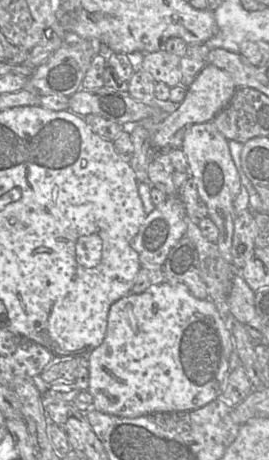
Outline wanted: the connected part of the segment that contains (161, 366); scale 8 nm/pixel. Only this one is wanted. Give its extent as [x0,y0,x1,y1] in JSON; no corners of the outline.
[87,282,233,418]

